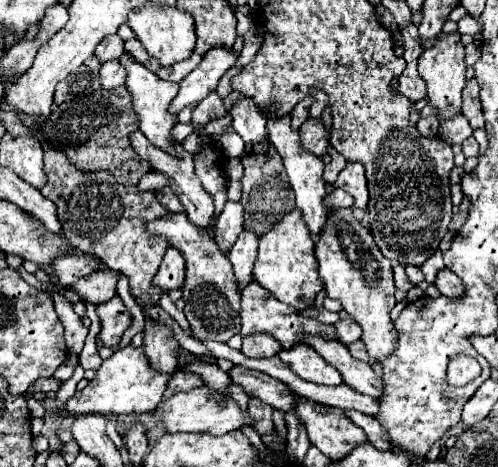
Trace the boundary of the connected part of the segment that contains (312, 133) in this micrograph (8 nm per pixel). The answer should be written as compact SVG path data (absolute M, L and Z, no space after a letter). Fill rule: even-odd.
M308 118L302 126L300 126L300 138L302 138L302 146L304 150L316 154L316 156L324 156L328 152L328 144L330 144L330 132L328 128L322 124L322 120L312 120Z

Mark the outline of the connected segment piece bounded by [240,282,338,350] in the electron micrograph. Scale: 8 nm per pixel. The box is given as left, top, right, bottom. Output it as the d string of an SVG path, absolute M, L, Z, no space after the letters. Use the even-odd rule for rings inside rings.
M250 282L244 290L242 290L242 336L250 336L250 334L258 334L258 332L266 332L272 334L282 350L294 348L296 344L300 344L300 336L302 334L316 334L316 336L324 336L328 340L338 340L336 336L336 328L332 324L322 324L316 318L306 318L300 312L296 312L296 308L282 304L280 300L276 300L276 296L272 296L266 288L262 288L256 282Z

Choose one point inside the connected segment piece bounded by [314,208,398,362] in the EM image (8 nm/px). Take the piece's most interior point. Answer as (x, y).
(354, 271)

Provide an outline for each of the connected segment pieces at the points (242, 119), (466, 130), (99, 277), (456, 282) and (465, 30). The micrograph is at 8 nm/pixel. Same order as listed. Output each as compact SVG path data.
M248 98L236 100L228 114L232 116L234 130L242 136L244 142L262 142L268 138L266 116L260 114L254 100Z
M460 114L460 116L454 116L450 122L441 122L438 136L448 144L462 142L468 136L472 136L472 128L470 128L468 120L464 120L464 114Z
M104 268L104 270L98 270L98 272L94 272L94 274L78 280L74 284L74 292L82 300L92 302L92 304L108 302L112 296L116 296L118 278L120 278L118 272L114 272L110 268Z
M442 270L438 274L438 280L436 280L436 288L444 294L444 296L460 296L460 292L464 292L464 284L460 284L460 278L456 274L452 274L450 270Z
M466 14L460 22L458 22L458 32L460 34L470 34L474 38L474 42L482 42L482 26L478 20L474 20L470 14Z

